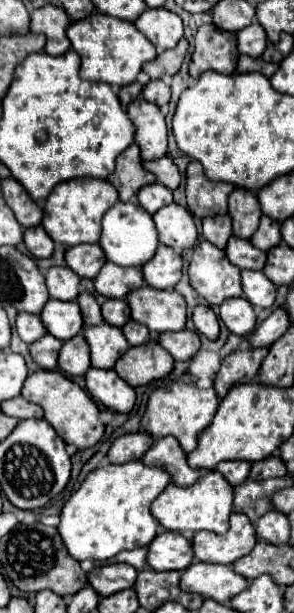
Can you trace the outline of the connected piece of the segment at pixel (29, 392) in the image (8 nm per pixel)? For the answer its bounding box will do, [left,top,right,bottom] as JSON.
[21,370,105,450]

